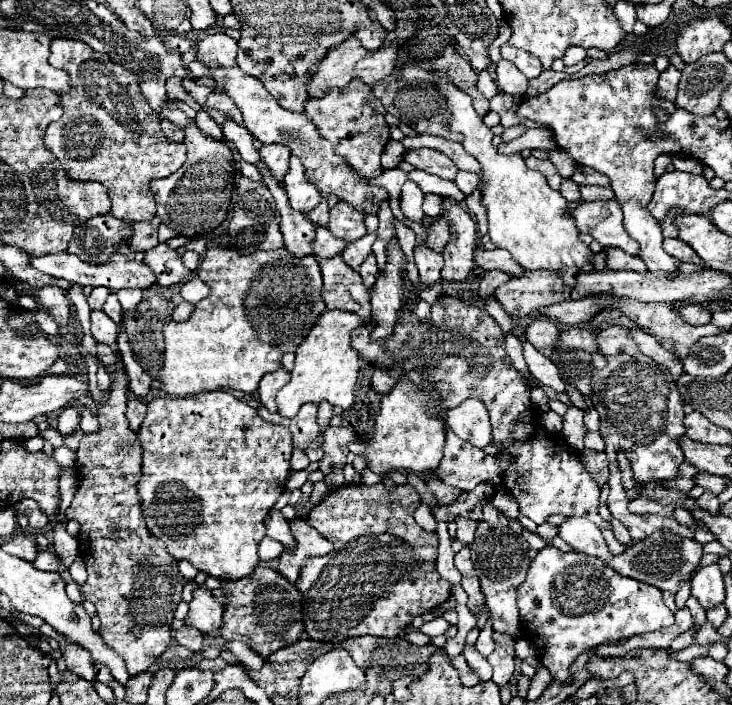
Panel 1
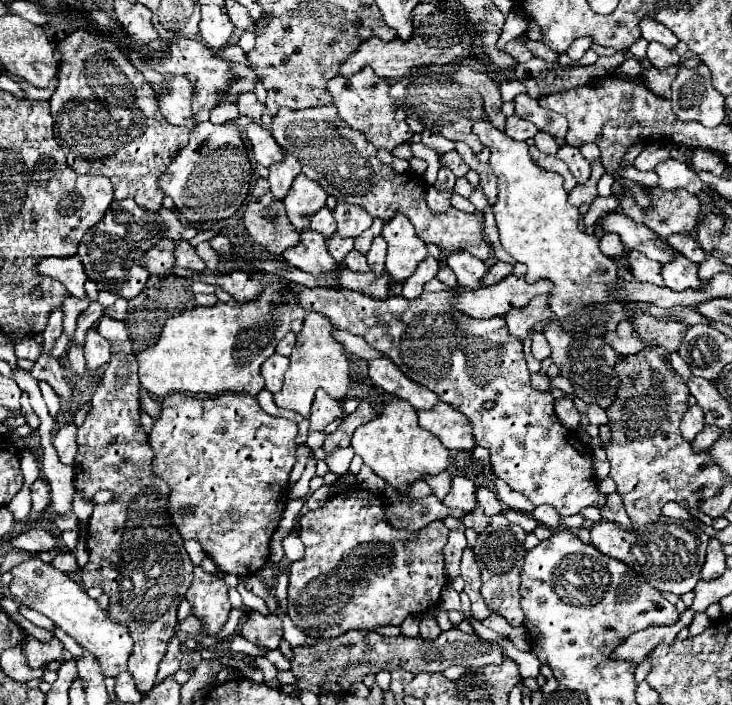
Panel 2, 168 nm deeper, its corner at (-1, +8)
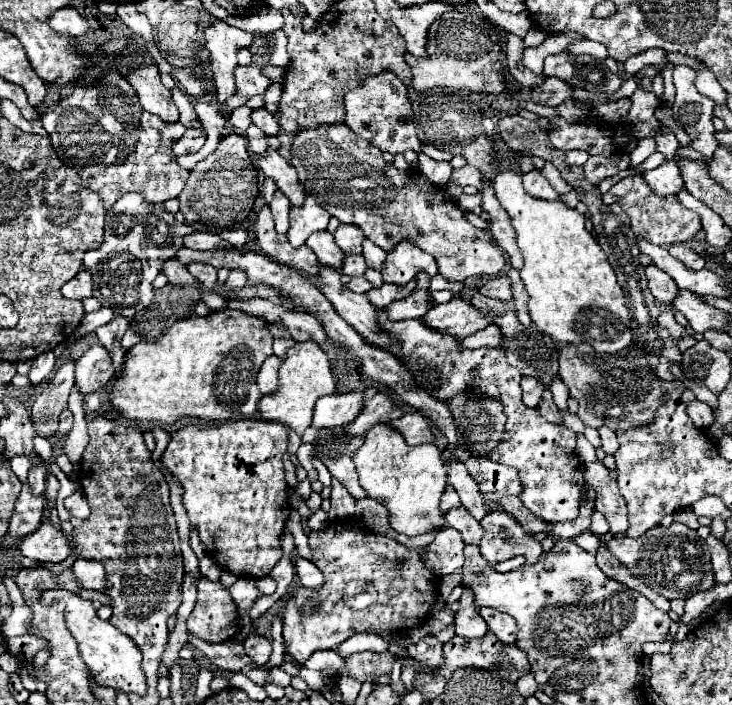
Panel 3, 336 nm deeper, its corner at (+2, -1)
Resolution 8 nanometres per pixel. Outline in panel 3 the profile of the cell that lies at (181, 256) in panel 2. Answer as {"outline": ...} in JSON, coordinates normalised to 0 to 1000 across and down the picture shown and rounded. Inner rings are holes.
{"outline":[[[260,373],[260,376],[257,376],[257,382],[260,382],[260,387],[265,390],[265,396],[268,396],[270,401],[276,401],[279,413],[290,413],[290,410],[292,410],[298,384],[295,384],[295,382],[290,379],[290,376],[276,376],[276,373]]]}

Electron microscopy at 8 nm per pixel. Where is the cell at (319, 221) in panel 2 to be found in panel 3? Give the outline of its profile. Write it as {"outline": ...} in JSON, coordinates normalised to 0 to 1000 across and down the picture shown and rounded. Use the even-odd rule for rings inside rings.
{"outline":[[[448,328],[429,330],[429,333],[421,336],[418,348],[432,359],[437,376],[443,376],[443,379],[454,379],[454,382],[462,382],[462,384],[464,384],[470,359],[464,359],[462,348],[456,348],[456,336],[454,336],[454,330],[448,330]]]}

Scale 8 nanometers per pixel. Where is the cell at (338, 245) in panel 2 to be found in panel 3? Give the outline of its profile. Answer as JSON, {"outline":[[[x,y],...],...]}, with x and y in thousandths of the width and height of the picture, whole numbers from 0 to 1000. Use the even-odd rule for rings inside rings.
{"outline":[[[473,362],[473,365],[470,365],[467,387],[478,390],[478,393],[489,393],[489,390],[497,390],[500,382],[503,382],[503,379],[500,379],[495,362]]]}

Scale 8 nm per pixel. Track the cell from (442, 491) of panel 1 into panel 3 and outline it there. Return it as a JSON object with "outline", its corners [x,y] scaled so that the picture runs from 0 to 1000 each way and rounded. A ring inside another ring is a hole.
{"outline":[[[634,719],[612,725],[607,733],[609,733],[609,745],[617,748],[617,750],[623,750],[631,759],[634,770],[656,773],[661,750],[656,748],[656,739],[650,739]]]}

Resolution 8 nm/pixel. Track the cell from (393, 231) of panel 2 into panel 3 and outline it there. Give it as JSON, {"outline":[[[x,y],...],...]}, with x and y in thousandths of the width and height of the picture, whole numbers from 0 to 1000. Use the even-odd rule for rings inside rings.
{"outline":[[[549,342],[549,348],[538,350],[538,359],[530,359],[525,376],[522,376],[522,396],[525,401],[544,401],[555,404],[557,399],[568,396],[568,390],[579,384],[587,393],[598,387],[596,367],[568,348],[560,348],[557,342]]]}

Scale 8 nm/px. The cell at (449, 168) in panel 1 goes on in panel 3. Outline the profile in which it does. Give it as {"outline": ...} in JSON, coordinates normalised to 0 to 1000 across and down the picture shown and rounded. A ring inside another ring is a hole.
{"outline":[[[637,234],[637,237],[631,237],[631,240],[623,240],[620,245],[617,245],[617,254],[615,254],[617,260],[623,260],[623,262],[645,262],[645,265],[650,265],[653,271],[658,268],[658,260],[661,260],[661,254],[658,254],[658,245],[650,240],[650,237],[645,237],[645,234]]]}

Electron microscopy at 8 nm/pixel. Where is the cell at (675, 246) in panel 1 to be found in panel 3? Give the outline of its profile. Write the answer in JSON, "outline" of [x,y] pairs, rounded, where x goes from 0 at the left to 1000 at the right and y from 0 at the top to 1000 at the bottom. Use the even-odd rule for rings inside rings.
{"outline":[[[921,345],[921,348],[915,348],[913,356],[915,356],[918,365],[923,365],[926,370],[932,370],[932,373],[934,373],[937,379],[943,379],[943,382],[959,382],[959,379],[964,376],[962,367],[959,367],[948,353],[943,353],[943,350],[932,348],[932,345]]]}

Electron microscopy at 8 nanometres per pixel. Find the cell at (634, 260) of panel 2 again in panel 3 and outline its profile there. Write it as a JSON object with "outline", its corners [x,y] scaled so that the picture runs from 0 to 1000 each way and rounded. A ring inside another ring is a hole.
{"outline":[[[888,376],[883,379],[883,393],[885,393],[885,410],[899,427],[907,427],[907,430],[921,427],[921,421],[926,418],[926,407],[910,387],[904,387],[904,382],[899,382],[896,376]]]}

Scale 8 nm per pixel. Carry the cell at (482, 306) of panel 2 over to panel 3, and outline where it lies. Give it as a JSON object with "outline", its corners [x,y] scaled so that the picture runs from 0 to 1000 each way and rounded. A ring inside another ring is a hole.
{"outline":[[[620,421],[615,430],[590,433],[577,450],[577,458],[590,470],[634,481],[653,467],[661,467],[669,458],[669,450],[658,450],[642,427]]]}

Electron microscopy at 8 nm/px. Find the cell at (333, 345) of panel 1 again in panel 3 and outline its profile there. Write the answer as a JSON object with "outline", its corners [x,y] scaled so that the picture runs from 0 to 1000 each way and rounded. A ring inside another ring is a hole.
{"outline":[[[426,484],[404,487],[399,495],[393,495],[393,501],[385,512],[383,540],[380,540],[377,557],[358,560],[358,566],[352,569],[352,583],[355,583],[358,594],[380,597],[388,606],[396,606],[407,617],[413,617],[426,600],[429,574],[432,574],[434,563],[454,560],[456,555],[459,555],[459,543],[456,543],[445,501]]]}

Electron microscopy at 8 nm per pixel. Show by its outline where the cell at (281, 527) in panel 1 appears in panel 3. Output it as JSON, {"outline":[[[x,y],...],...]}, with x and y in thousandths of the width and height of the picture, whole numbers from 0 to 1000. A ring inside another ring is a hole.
{"outline":[[[407,790],[404,793],[404,813],[407,813],[410,830],[415,830],[421,835],[437,835],[443,830],[443,818],[426,796],[418,796],[418,793]]]}

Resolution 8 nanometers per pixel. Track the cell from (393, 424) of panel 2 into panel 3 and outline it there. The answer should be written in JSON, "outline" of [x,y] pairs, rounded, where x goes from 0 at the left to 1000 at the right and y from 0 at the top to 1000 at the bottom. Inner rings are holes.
{"outline":[[[511,603],[500,614],[497,631],[484,645],[489,685],[503,705],[516,708],[530,722],[533,748],[552,759],[579,759],[609,748],[601,725],[601,705],[609,694],[609,662],[596,631],[560,634],[530,603]]]}

